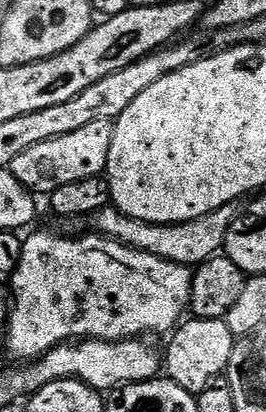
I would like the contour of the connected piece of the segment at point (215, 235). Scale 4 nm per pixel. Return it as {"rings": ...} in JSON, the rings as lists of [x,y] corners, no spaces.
{"rings":[[[237,203],[225,204],[200,218],[192,218],[192,222],[180,222],[179,224],[153,224],[152,222],[140,222],[128,214],[119,212],[113,206],[101,208],[92,216],[95,233],[111,236],[122,244],[128,244],[141,252],[156,254],[158,258],[197,266],[208,258],[219,255],[226,247],[226,235],[230,224],[238,217],[240,208]]]}

